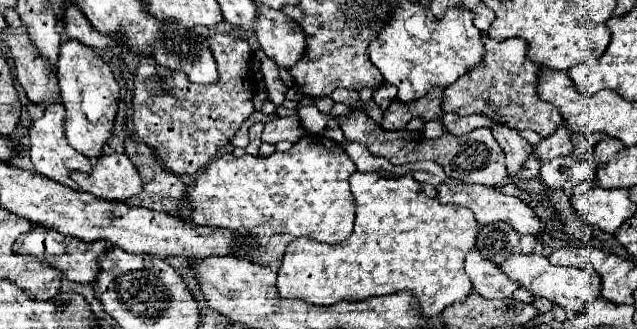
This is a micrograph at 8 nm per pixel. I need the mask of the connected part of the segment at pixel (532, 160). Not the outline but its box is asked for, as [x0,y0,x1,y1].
[522,153,542,179]

